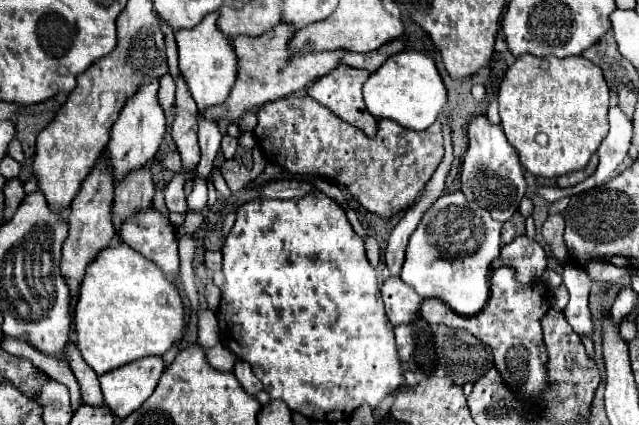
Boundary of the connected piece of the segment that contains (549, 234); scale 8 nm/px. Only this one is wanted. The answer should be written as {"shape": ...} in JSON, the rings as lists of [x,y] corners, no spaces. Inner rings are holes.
{"shape":[[[562,214],[548,216],[548,220],[542,226],[542,236],[544,236],[546,244],[550,246],[550,250],[554,252],[554,256],[558,260],[566,262],[570,258],[570,254],[568,254],[568,248],[564,244],[562,234],[564,234],[564,218],[562,218]]]}

